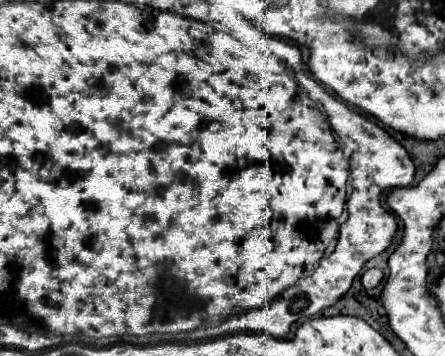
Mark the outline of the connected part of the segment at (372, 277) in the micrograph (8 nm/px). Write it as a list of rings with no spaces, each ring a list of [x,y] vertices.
[[[370,268],[370,270],[366,270],[364,274],[362,274],[362,286],[364,288],[374,288],[374,286],[378,286],[378,282],[382,280],[382,270],[378,270],[378,268]]]

